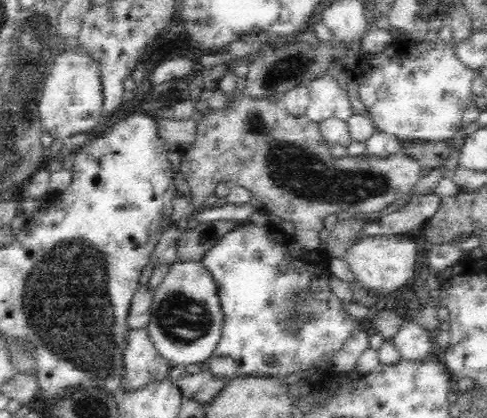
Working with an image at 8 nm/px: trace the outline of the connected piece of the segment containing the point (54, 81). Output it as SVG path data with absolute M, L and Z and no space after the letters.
M76 49L71 55L61 54L47 72L41 98L37 102L42 128L54 138L92 130L102 116L102 96L95 63L87 62Z

